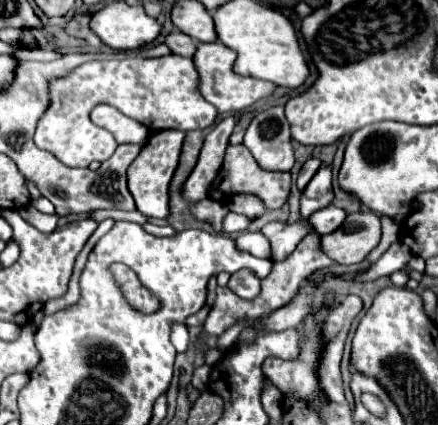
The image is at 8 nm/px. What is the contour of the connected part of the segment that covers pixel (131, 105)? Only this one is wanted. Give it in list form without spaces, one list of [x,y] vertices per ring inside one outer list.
[[[169,54],[169,56],[161,56],[161,58],[134,58],[130,55],[123,59],[119,56],[109,60],[87,62],[79,68],[75,68],[69,76],[57,78],[51,82],[51,106],[49,106],[49,112],[45,112],[45,116],[41,118],[41,124],[37,126],[35,144],[43,150],[49,150],[55,158],[59,158],[67,166],[87,168],[93,160],[105,162],[115,152],[115,138],[111,132],[107,132],[105,128],[99,128],[91,122],[89,114],[97,104],[109,104],[109,106],[121,110],[129,118],[145,124],[151,132],[171,130],[171,128],[205,130],[205,128],[213,126],[213,122],[219,116],[217,108],[213,104],[209,104],[199,92],[199,74],[197,74],[197,68],[191,58],[181,58],[177,54]]]

